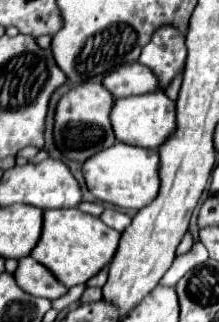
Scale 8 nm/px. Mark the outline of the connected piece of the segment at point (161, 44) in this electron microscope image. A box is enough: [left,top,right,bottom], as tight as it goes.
[137,28,185,90]

